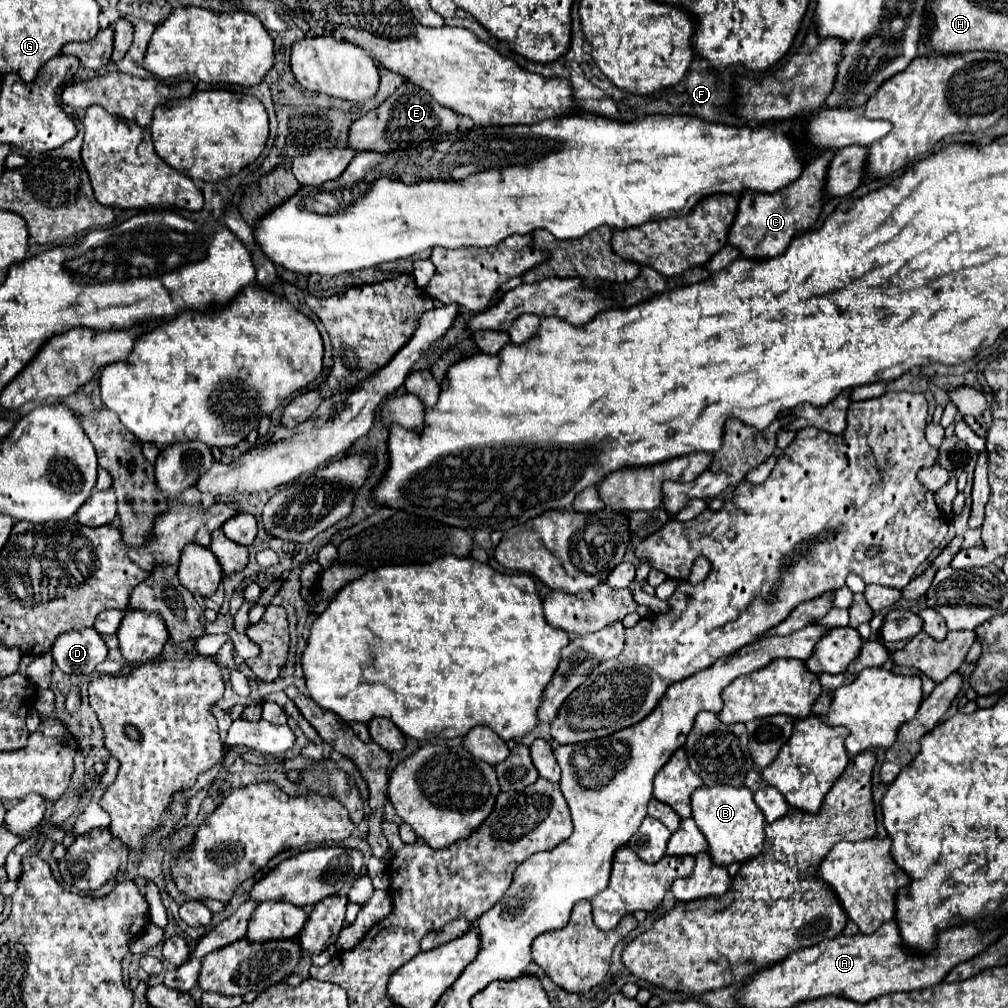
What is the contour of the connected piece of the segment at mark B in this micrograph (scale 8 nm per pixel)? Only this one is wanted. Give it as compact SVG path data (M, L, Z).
M723 784L701 786L691 796L693 820L709 842L709 854L715 864L729 866L755 858L765 842L765 818L753 800L753 792L745 786L729 788Z

